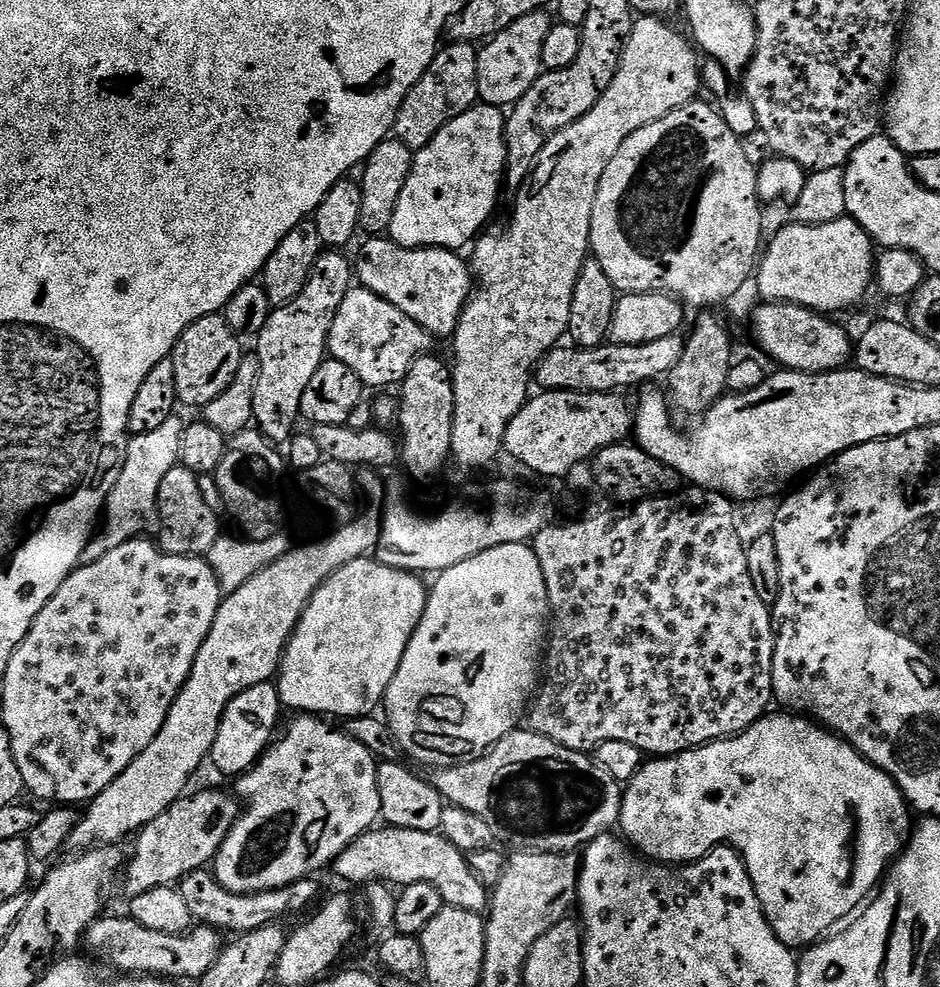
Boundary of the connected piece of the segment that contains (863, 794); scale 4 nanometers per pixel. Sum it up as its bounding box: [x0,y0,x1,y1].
[618,714,914,950]

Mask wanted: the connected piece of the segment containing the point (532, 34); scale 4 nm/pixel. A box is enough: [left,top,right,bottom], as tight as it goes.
[478,11,553,106]

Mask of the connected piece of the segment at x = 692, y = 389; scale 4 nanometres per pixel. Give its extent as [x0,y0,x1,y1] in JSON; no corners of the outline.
[666,310,734,418]

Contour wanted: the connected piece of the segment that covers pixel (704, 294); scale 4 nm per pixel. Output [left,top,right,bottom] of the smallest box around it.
[588,102,764,310]

